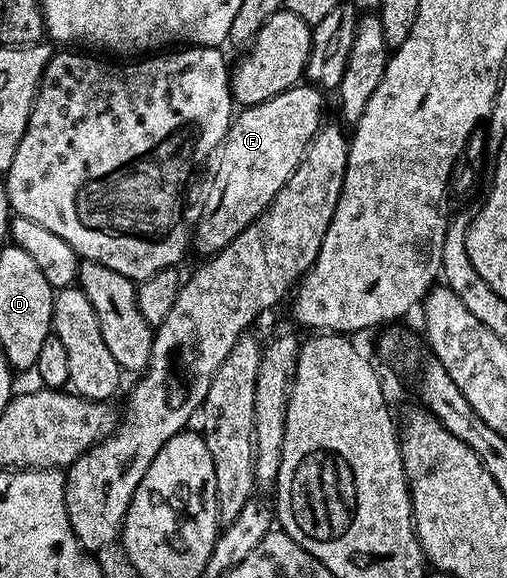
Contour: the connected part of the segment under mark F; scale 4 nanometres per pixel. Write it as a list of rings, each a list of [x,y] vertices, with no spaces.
[[[297,85],[258,105],[243,108],[233,118],[219,148],[216,172],[204,195],[196,227],[194,223],[195,250],[197,247],[204,257],[215,255],[271,205],[286,181],[290,181],[294,169],[298,169],[308,142],[322,126],[323,97],[319,87]]]

